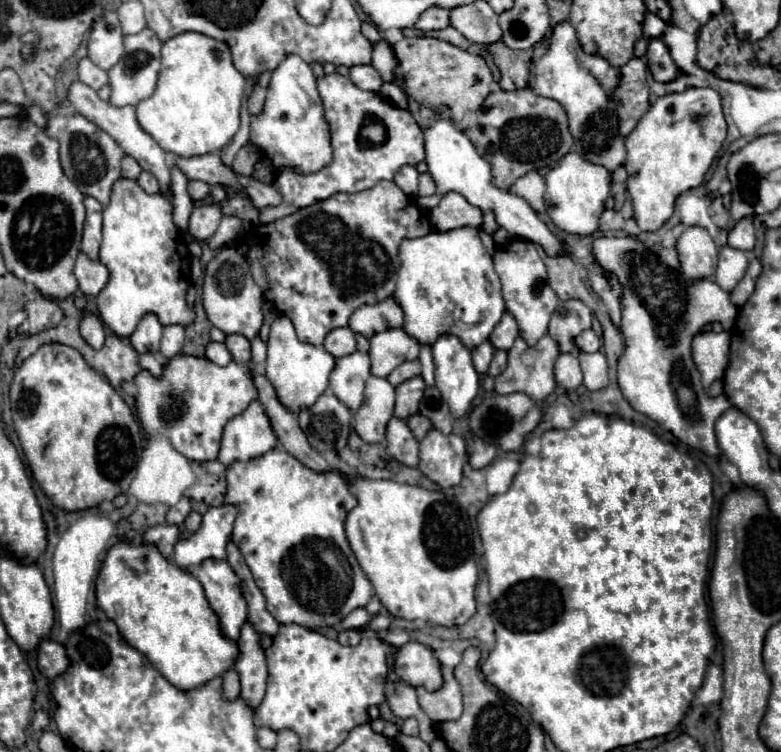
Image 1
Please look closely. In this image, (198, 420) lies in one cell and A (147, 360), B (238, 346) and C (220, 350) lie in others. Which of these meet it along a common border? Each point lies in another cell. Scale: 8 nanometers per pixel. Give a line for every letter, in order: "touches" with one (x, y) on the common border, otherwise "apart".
A: touches (151, 372)
B: touches (239, 362)
C: touches (216, 363)

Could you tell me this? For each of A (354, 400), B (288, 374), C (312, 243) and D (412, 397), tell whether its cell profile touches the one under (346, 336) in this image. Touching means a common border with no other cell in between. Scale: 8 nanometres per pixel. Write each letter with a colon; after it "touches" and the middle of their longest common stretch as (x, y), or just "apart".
A: touches (346, 355)
B: touches (329, 352)
C: touches (330, 331)
D: apart

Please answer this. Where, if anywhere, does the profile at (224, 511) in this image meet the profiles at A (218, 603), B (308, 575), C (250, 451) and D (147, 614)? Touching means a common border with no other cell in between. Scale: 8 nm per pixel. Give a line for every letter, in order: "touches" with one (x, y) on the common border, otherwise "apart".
A: touches (210, 558)
B: touches (235, 517)
C: apart
D: touches (180, 567)

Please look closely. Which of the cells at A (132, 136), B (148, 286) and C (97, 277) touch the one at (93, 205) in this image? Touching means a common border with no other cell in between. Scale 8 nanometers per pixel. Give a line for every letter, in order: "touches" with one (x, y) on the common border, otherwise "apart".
A: apart
B: touches (101, 232)
C: touches (88, 256)

